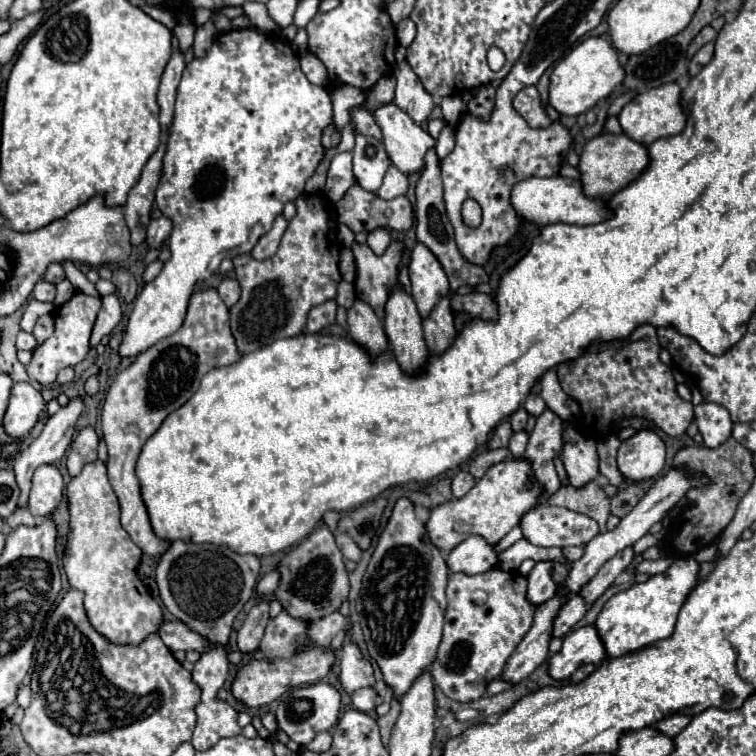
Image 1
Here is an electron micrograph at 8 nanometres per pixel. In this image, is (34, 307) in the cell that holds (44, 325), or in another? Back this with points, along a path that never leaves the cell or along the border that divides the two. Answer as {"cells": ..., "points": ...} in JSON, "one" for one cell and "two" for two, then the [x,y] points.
{"cells":"two","points":[[32,333],[32,331],[34,330],[35,322],[37,321],[37,318],[39,318],[39,316],[44,316],[45,314],[53,314]]}

